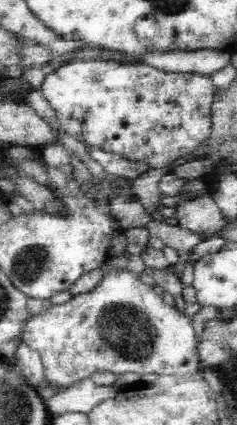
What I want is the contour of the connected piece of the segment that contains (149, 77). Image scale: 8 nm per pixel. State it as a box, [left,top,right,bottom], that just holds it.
[40,59,215,197]

